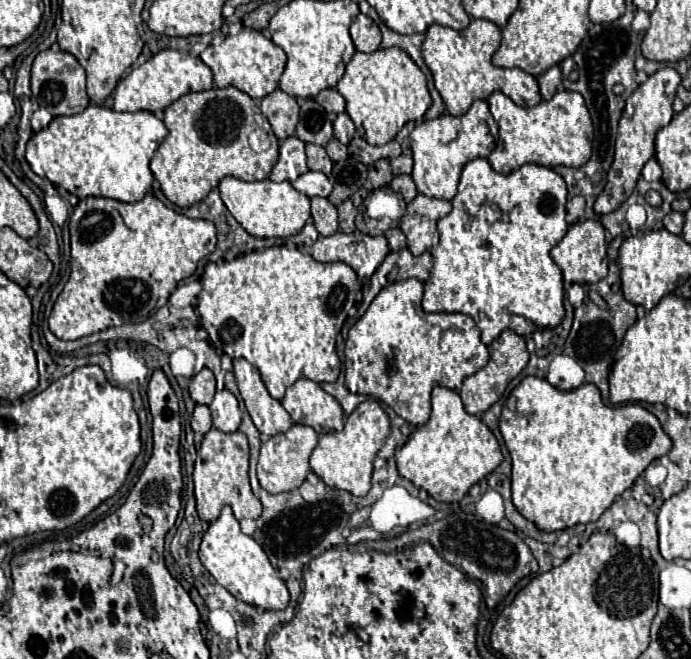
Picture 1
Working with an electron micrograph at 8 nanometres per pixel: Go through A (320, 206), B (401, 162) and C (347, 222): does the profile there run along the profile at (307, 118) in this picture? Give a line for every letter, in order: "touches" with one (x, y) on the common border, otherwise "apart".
A: apart
B: apart
C: apart

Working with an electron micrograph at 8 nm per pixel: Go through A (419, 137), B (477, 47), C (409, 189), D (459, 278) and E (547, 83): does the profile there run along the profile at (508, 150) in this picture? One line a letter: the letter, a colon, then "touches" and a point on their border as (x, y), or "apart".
A: touches (492, 115)
B: touches (511, 99)
C: apart
D: touches (517, 168)
E: touches (553, 95)

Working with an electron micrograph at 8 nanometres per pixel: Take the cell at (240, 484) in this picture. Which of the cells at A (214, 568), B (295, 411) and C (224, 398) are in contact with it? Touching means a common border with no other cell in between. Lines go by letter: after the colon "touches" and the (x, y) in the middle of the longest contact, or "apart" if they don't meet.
A: touches (231, 511)
B: apart
C: touches (224, 431)

